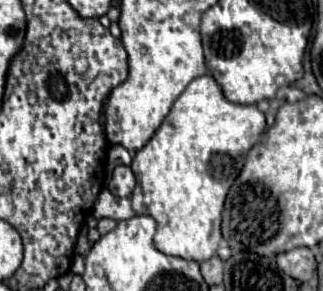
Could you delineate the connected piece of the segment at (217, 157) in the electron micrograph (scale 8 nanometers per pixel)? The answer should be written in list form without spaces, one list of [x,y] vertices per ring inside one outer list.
[[[206,74],[188,84],[188,88],[180,94],[180,98],[170,108],[170,114],[150,138],[150,142],[134,156],[132,170],[136,176],[137,185],[131,195],[131,202],[137,214],[147,214],[158,222],[158,230],[154,234],[154,244],[160,252],[168,256],[180,256],[186,260],[204,262],[212,258],[222,240],[222,208],[226,194],[234,180],[238,178],[248,150],[258,142],[266,128],[264,114],[252,104],[232,104],[224,98],[216,80]]]

